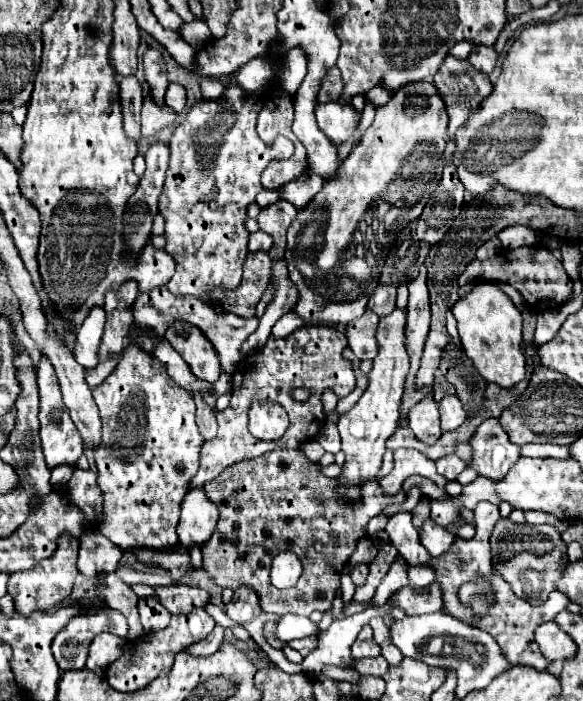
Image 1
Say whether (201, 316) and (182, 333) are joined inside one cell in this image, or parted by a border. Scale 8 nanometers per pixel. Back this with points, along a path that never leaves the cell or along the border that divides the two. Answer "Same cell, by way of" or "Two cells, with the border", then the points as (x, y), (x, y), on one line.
Two cells, with the border (164, 339), (164, 333), (173, 322), (186, 321), (190, 325), (195, 325), (215, 347), (219, 355), (222, 372)

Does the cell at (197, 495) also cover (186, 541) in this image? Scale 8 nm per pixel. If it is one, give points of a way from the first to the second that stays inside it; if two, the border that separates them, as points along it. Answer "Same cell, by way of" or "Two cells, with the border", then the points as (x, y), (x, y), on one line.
Same cell, by way of (186, 537)

